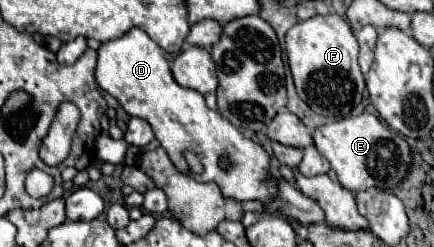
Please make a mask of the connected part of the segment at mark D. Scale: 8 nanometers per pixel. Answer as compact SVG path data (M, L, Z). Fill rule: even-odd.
M135 26L121 38L101 44L97 54L99 58L95 66L95 80L101 90L111 94L129 116L139 116L153 126L155 138L161 142L171 162L179 170L191 172L183 154L193 152L205 166L205 172L195 176L197 182L217 182L223 196L241 202L261 200L263 204L267 204L275 200L277 180L269 172L267 152L251 138L245 138L217 110L207 108L199 92L179 86L171 74L165 52L147 36L145 30ZM223 158L231 160L229 170L223 170L219 166Z

